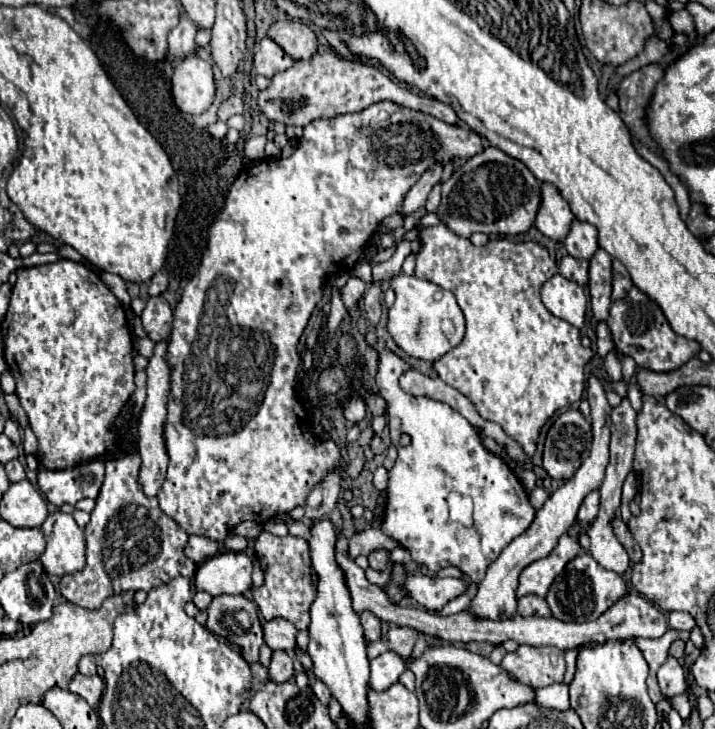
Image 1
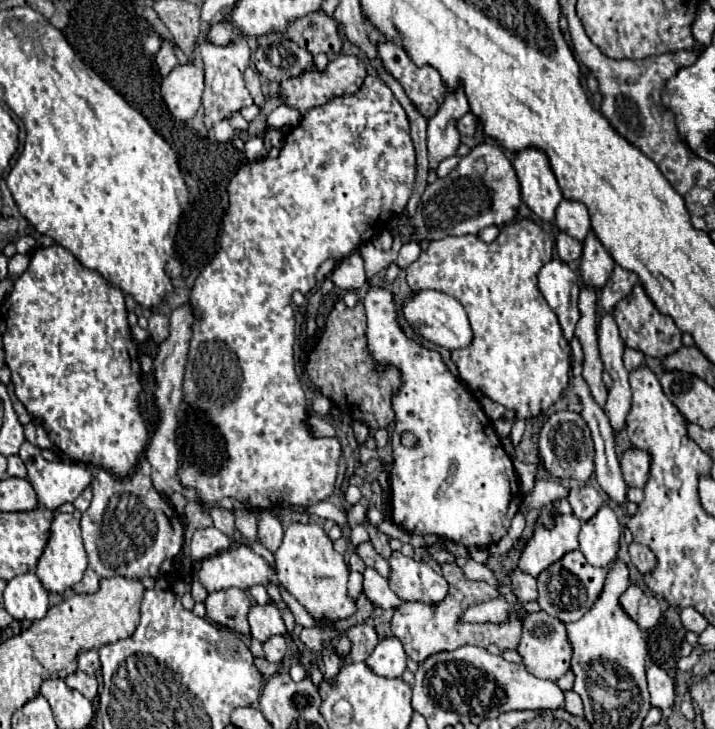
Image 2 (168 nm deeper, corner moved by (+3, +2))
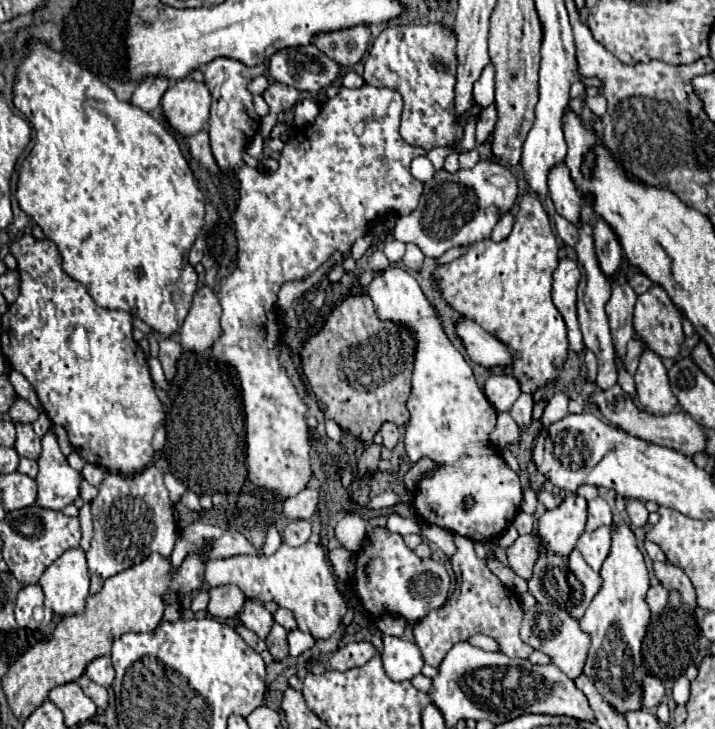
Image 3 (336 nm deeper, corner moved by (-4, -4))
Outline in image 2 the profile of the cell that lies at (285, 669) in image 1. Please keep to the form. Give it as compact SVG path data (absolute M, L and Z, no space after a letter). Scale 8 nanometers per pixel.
M271 636L269 640L265 640L263 648L265 648L265 658L269 662L281 662L287 654L287 640L285 636Z

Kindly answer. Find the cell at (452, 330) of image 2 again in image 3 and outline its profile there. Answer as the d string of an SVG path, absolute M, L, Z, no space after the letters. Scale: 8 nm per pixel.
M460 318L456 322L456 336L462 340L468 356L472 362L480 366L502 366L512 362L512 354L508 346L504 346L500 340L492 338L486 330L482 330L474 320Z

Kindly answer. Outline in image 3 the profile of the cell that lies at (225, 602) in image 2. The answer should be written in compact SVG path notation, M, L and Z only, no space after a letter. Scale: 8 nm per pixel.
M220 586L216 590L208 590L210 592L210 604L208 604L208 612L214 618L220 620L238 620L240 612L244 610L246 604L246 594L238 588L238 586Z

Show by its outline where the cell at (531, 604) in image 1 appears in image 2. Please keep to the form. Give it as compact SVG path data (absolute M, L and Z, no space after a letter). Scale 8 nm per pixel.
M519 566L511 572L511 586L513 586L513 592L515 592L523 602L537 600L537 586L535 586L535 578L533 578L533 576L529 576L527 572L521 572L521 568L519 568Z

